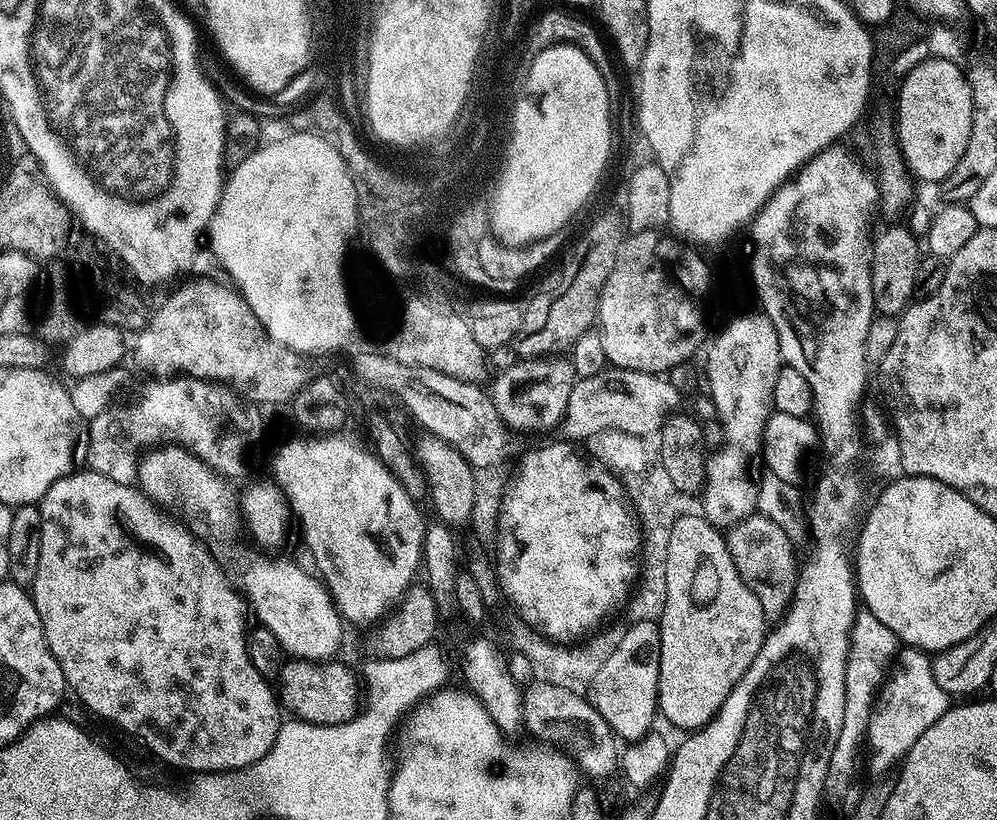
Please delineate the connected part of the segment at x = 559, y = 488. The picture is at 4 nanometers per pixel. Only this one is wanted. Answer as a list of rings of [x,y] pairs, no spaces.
[[[555,442],[544,444],[541,448],[532,448],[520,460],[520,469],[516,472],[516,480],[509,483],[504,501],[500,507],[500,516],[496,520],[494,537],[496,536],[496,560],[494,567],[500,583],[500,590],[505,601],[513,604],[515,615],[519,616],[536,632],[555,642],[576,642],[587,637],[616,607],[623,605],[629,599],[638,579],[638,560],[640,550],[640,526],[636,523],[635,515],[630,507],[630,501],[624,495],[624,488],[619,480],[599,462],[587,460],[579,456],[571,443]]]

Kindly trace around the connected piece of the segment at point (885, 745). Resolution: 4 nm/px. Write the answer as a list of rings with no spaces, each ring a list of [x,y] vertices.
[[[907,646],[899,649],[894,667],[889,671],[880,686],[875,704],[872,705],[872,717],[868,723],[867,747],[872,748],[872,764],[876,768],[886,768],[890,764],[903,761],[908,751],[918,742],[918,738],[950,707],[948,693],[934,682],[932,662],[929,653]]]

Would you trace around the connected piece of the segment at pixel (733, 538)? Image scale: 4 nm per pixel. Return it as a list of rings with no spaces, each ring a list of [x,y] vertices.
[[[753,514],[742,522],[733,524],[727,529],[726,539],[728,553],[734,558],[734,566],[746,582],[746,586],[758,598],[758,606],[762,606],[765,617],[769,621],[776,622],[788,611],[788,605],[792,603],[792,595],[796,592],[798,579],[798,560],[792,553],[794,541],[774,522],[769,516]]]

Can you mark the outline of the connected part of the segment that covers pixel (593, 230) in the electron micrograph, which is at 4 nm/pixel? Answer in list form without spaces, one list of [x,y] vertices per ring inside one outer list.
[[[616,212],[604,213],[589,228],[586,236],[580,240],[582,250],[578,258],[582,262],[564,290],[551,299],[552,304],[550,312],[546,316],[545,325],[532,336],[524,336],[517,341],[516,351],[519,357],[533,359],[559,353],[556,351],[571,347],[584,332],[595,325],[599,317],[602,286],[609,278],[610,271],[614,270],[618,250],[621,249],[627,232],[623,215]]]

